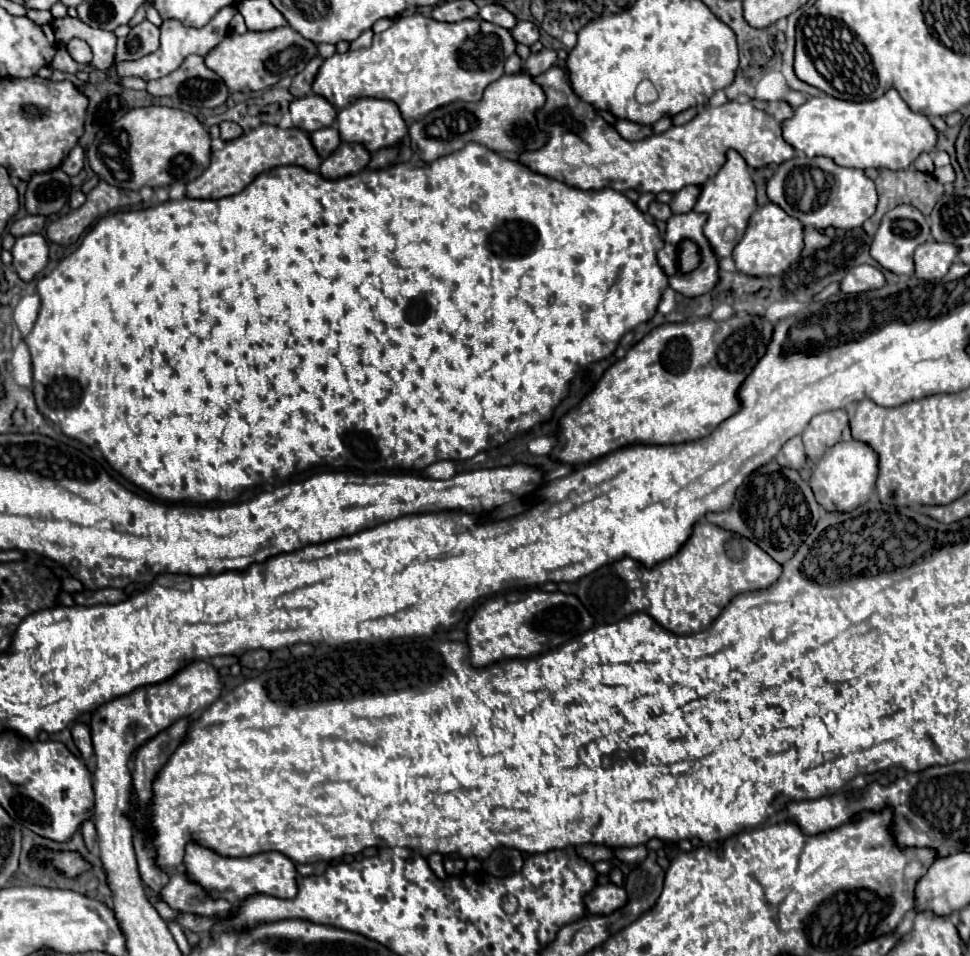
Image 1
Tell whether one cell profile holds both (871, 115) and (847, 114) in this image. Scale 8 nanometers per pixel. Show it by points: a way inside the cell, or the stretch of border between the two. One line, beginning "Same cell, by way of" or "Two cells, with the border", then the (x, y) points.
Same cell, by way of (859, 123)

